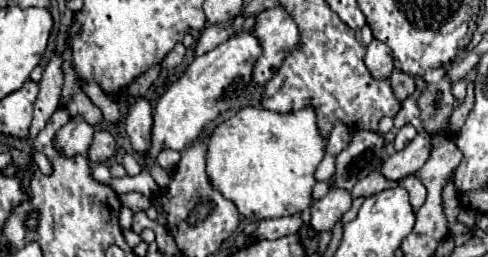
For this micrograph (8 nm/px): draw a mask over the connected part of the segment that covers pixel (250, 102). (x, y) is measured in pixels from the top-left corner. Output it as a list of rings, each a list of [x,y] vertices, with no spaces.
[[[238,34],[214,50],[196,56],[186,72],[162,94],[154,108],[154,126],[150,148],[144,154],[144,166],[154,166],[162,150],[180,150],[196,140],[206,124],[218,116],[240,110],[240,88],[242,88],[242,106],[260,106],[260,94],[250,86],[252,66],[262,54],[258,40],[250,34]]]

